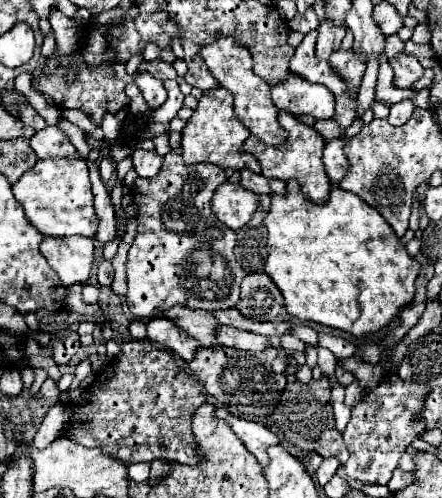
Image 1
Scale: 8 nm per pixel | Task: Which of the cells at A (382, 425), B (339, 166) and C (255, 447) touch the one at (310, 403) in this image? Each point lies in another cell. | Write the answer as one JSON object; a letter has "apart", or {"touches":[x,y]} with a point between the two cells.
{"A":{"touches":[346,448]},"B":"apart","C":{"touches":[272,431]}}

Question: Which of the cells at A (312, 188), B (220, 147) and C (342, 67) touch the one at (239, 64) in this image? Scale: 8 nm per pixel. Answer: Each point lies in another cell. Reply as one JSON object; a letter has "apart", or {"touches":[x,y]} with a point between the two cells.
{"A":{"touches":[281,127]},"B":{"touches":[234,109]},"C":"apart"}

